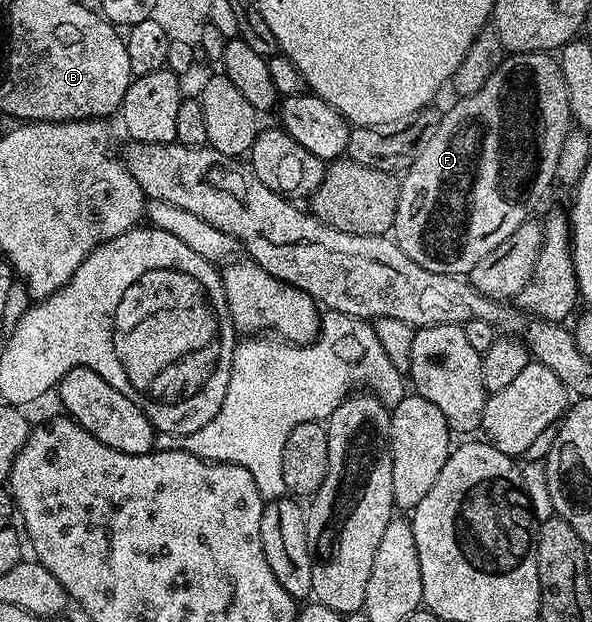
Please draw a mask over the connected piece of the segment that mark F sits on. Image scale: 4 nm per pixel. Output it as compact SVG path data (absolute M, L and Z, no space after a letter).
M548 52L509 53L503 64L494 72L494 76L490 76L490 80L486 80L486 84L482 84L482 88L478 88L478 92L456 100L456 103L448 111L445 109L441 113L438 128L434 128L434 136L430 136L430 140L426 140L426 144L418 152L411 168L403 171L402 177L399 179L400 195L398 196L396 219L393 220L391 229L398 248L402 248L402 252L406 252L406 256L410 256L410 260L414 260L414 264L422 264L422 268L426 268L429 272L457 276L471 275L474 264L478 264L478 260L482 260L482 256L490 256L490 252L494 252L494 248L498 248L498 244L505 242L522 223L533 217L532 209L535 208L536 201L551 188L552 182L554 186L557 181L558 152L562 152L562 140L566 140L572 125L570 96L566 92L566 80L562 76L559 61Z

